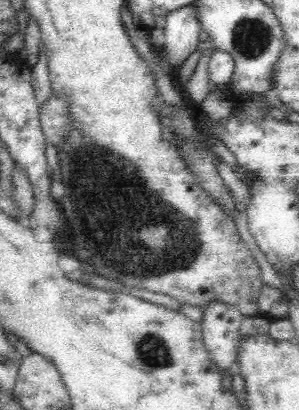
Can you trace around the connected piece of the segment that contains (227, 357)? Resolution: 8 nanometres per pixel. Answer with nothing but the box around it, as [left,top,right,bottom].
[202,303,244,371]

